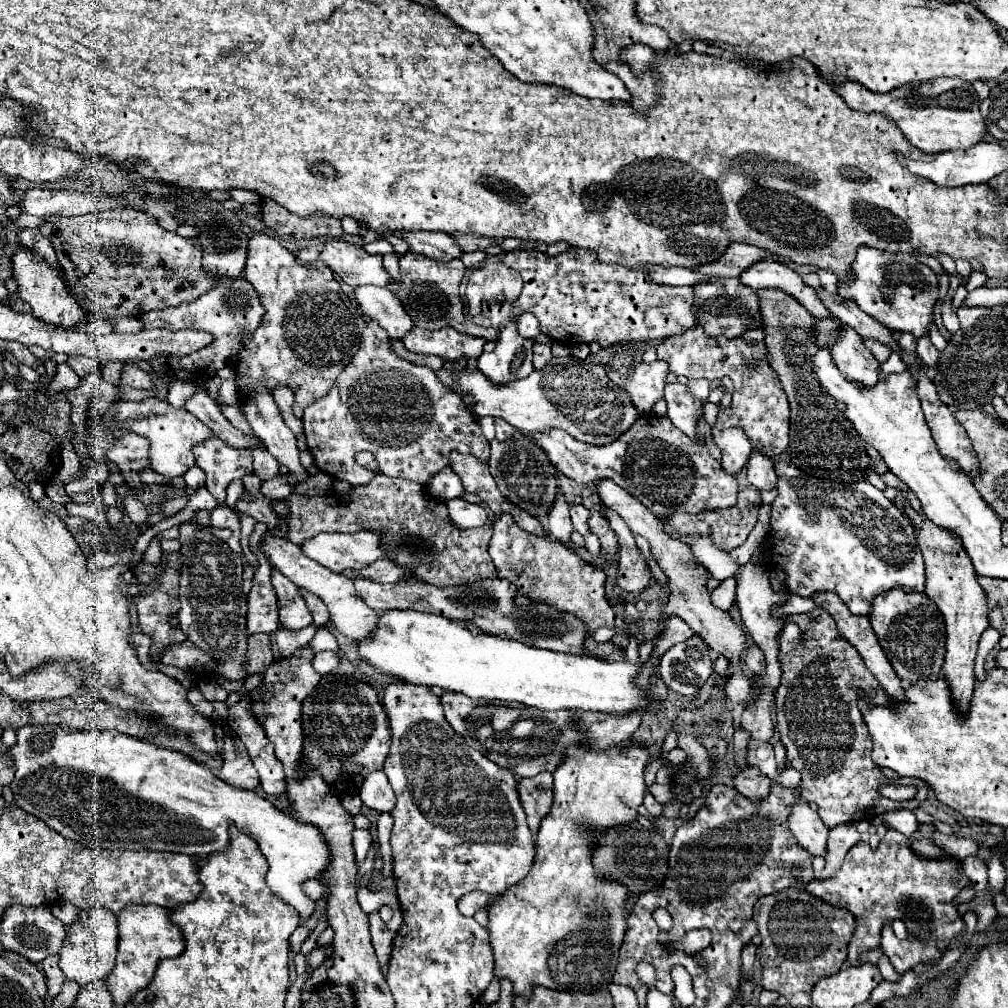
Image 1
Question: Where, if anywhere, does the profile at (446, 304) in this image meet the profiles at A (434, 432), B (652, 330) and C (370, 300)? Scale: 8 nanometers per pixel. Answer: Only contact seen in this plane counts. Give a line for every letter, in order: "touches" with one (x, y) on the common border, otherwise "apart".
A: apart
B: touches (489, 327)
C: touches (402, 304)

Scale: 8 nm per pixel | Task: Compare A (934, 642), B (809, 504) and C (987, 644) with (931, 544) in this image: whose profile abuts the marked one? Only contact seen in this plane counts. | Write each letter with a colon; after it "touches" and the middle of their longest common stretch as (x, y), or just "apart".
A: touches (944, 627)
B: touches (923, 558)
C: touches (980, 639)

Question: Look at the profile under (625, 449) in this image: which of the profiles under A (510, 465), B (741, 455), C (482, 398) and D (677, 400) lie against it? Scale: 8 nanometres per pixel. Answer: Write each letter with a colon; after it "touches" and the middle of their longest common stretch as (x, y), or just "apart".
A: touches (543, 451)
B: touches (721, 456)
C: touches (579, 440)
D: touches (680, 429)

